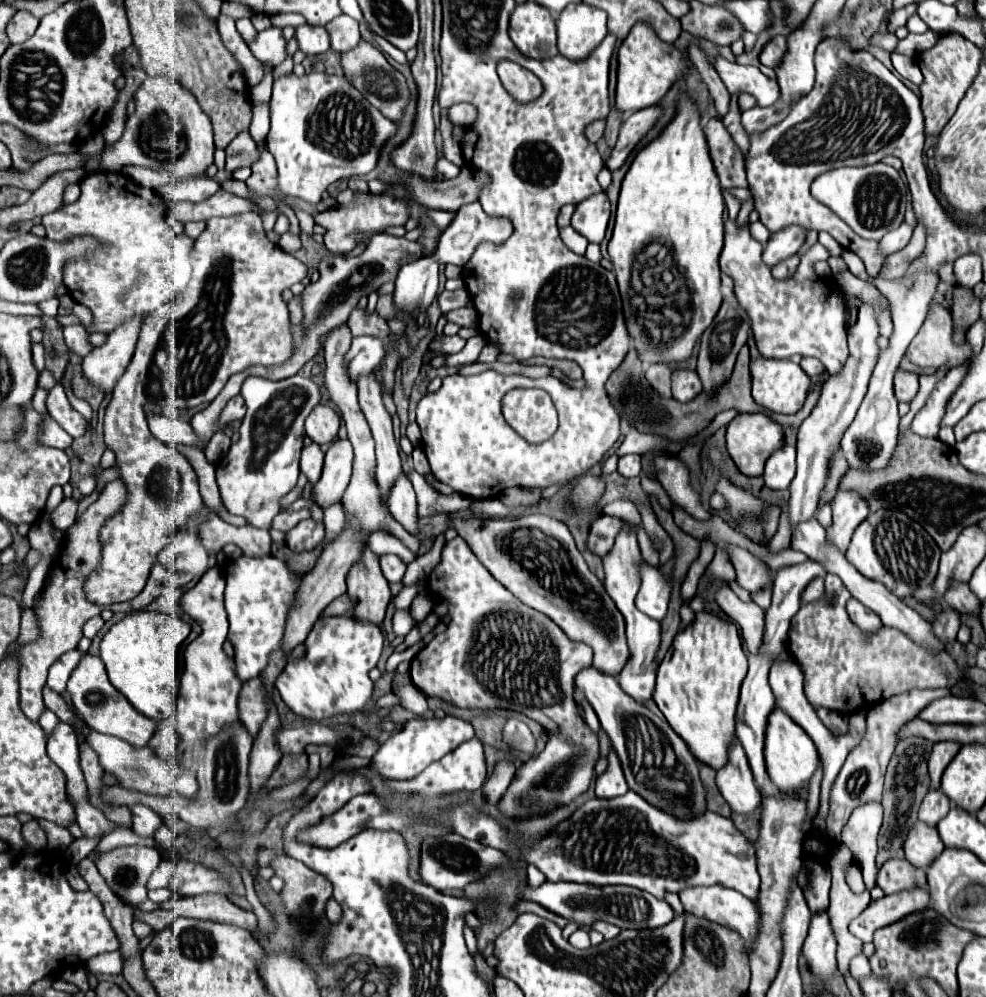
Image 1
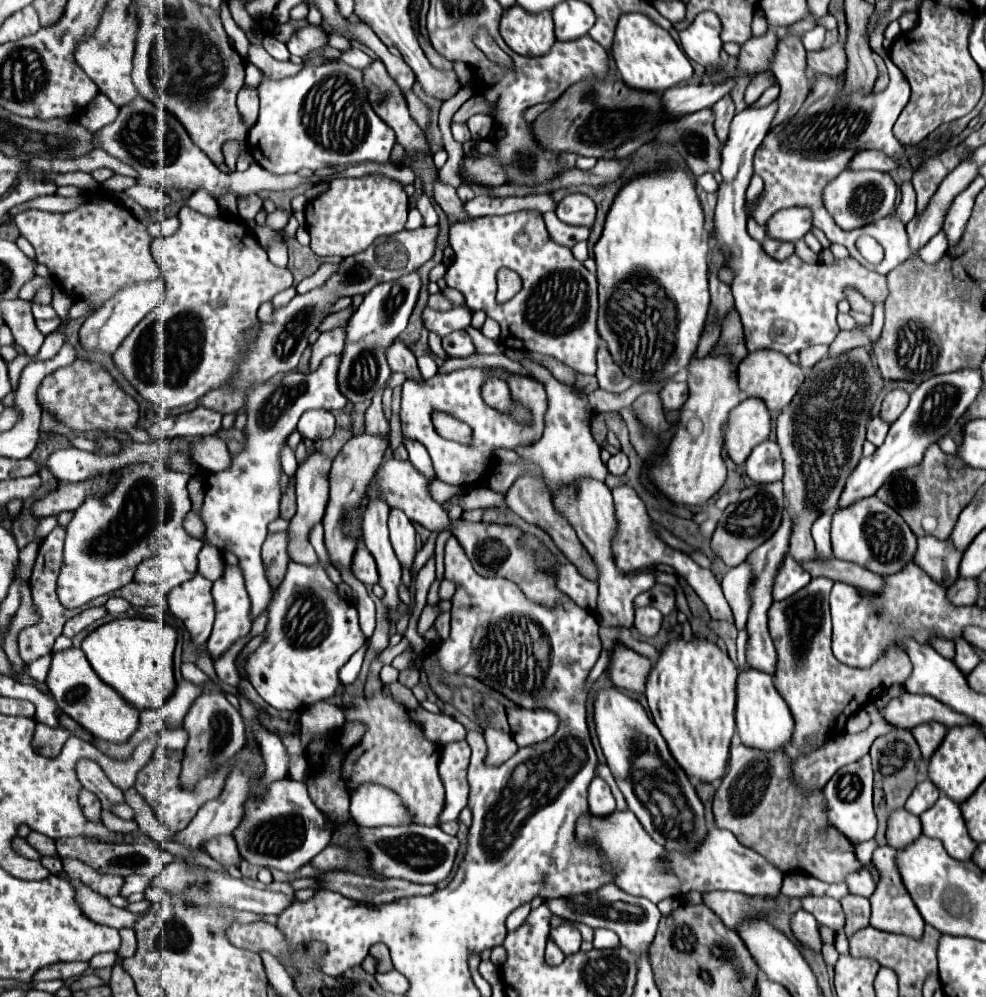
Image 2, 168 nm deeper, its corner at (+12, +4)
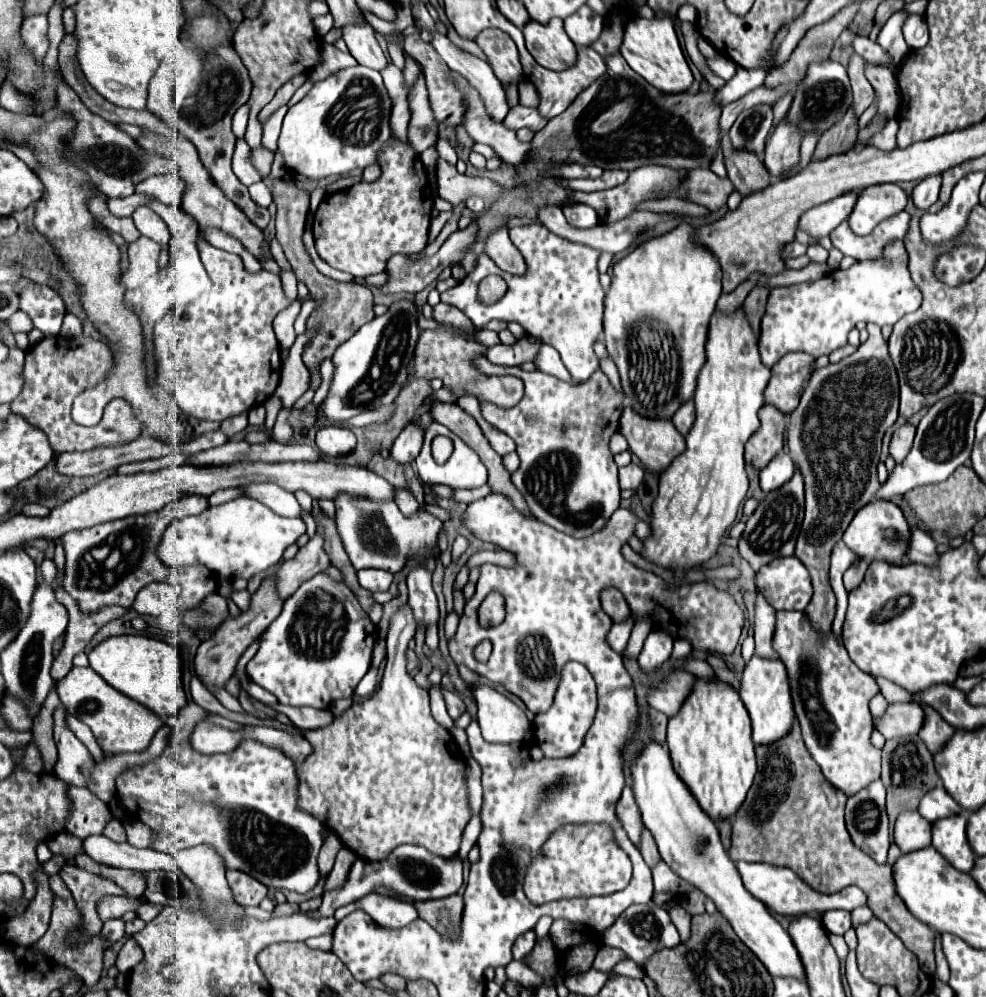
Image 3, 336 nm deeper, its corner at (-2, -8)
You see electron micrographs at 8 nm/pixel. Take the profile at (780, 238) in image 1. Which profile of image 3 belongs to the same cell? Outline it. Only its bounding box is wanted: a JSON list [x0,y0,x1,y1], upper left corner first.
[800,192,858,240]

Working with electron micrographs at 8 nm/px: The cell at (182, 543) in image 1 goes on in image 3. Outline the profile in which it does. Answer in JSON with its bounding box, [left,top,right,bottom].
[132,584,180,616]

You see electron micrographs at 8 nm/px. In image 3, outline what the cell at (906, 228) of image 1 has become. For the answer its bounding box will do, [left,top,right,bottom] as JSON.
[912,174,942,210]

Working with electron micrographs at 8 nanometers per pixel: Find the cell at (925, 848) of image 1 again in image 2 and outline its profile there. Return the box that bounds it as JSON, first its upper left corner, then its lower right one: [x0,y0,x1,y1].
[886,808,922,852]

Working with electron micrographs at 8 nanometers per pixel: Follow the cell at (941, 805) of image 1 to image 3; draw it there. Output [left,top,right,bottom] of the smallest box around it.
[918,786,962,822]

